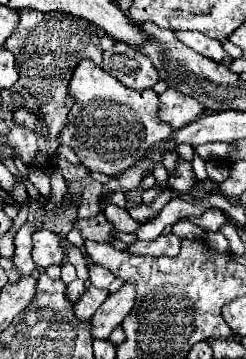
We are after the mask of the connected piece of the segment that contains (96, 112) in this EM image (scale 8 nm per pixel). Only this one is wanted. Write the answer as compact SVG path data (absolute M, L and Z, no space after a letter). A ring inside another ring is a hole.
M81 61L73 73L69 93L75 99L75 109L69 113L69 123L61 131L61 145L71 147L79 161L97 173L115 175L141 159L151 147L173 135L173 127L157 117L159 95L153 89L131 91L113 75L105 75L91 61ZM89 105L89 109L85 109Z

